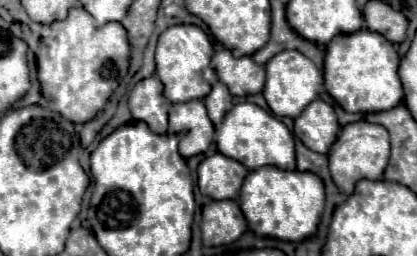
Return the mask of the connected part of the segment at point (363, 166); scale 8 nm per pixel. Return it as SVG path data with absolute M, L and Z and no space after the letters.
M366 120L354 122L354 124L346 124L340 134L338 140L332 144L330 152L330 174L334 184L338 186L340 192L344 194L352 194L354 186L358 180L368 178L368 180L380 180L388 158L390 158L390 140L388 140L388 130L380 124L370 124Z

